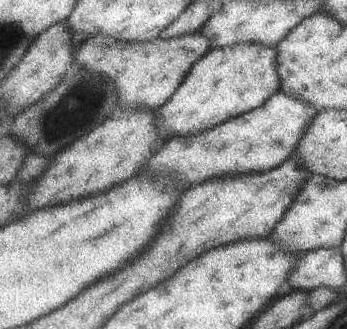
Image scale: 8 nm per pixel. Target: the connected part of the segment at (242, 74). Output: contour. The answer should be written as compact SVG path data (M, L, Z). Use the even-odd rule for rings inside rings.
M239 43L239 45L225 46L225 49L212 48L203 59L196 63L188 75L184 84L177 89L175 95L169 99L163 107L155 110L155 127L157 137L162 144L173 141L175 137L193 137L198 133L205 133L219 125L250 111L259 109L269 101L281 88L281 76L277 65L277 49L263 47L257 43Z

